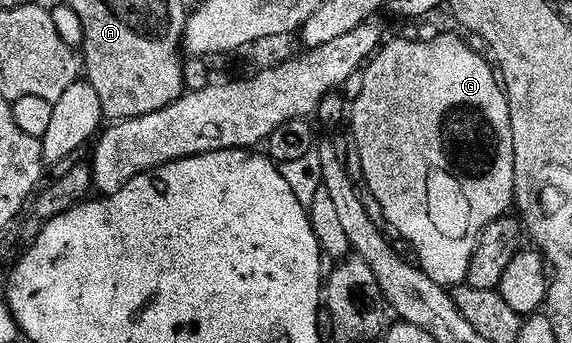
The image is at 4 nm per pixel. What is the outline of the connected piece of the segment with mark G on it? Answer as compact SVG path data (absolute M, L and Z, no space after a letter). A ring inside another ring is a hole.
M439 35L436 39L427 39L422 43L419 39L395 39L384 42L373 58L366 64L362 72L363 88L359 91L355 103L349 107L349 131L354 146L361 153L362 182L367 183L371 195L377 206L383 210L387 218L386 226L396 231L409 246L415 250L414 258L418 266L423 268L430 279L437 281L437 285L454 289L466 284L469 273L469 261L481 233L493 221L504 218L507 210L512 210L515 201L515 150L513 149L513 125L509 117L509 101L503 84L497 78L497 71L490 62L486 63L469 44L455 35Z

